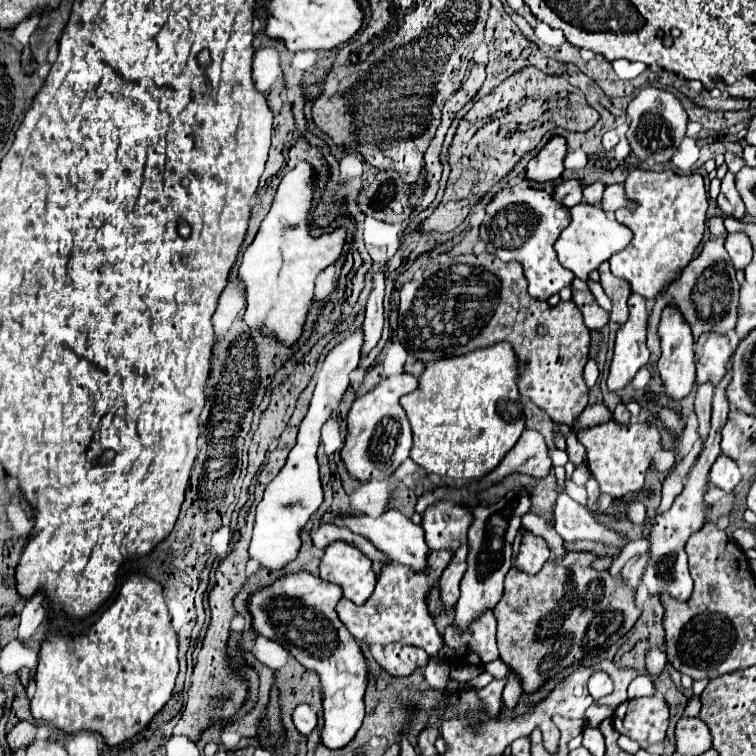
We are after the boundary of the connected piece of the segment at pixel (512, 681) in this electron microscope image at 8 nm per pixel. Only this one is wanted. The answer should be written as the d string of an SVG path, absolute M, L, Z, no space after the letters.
M511 672L510 675L511 676L507 679L507 684L504 687L502 698L509 710L513 710L522 694L522 687L520 684L521 680L515 676L516 674Z

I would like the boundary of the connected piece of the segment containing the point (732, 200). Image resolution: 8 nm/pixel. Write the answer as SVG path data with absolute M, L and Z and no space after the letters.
M728 172L724 178L722 178L722 190L718 194L718 206L722 208L722 212L726 216L732 216L732 218L738 218L742 220L746 210L744 210L744 202L734 186L734 174Z

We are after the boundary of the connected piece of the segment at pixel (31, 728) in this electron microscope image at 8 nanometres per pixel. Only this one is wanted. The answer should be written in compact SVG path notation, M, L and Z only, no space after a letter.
M26 720L18 722L18 724L8 732L8 744L10 744L10 748L12 748L12 750L18 750L20 746L28 746L28 744L34 740L36 730L38 730L38 726L32 724L32 722L26 722Z

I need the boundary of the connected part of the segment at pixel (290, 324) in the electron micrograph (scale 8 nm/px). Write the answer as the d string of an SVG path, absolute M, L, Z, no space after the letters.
M300 162L282 178L274 204L240 264L240 282L246 288L248 300L244 320L252 322L252 326L256 326L262 334L274 334L286 346L292 346L302 334L302 326L314 298L314 278L340 258L346 242L346 232L342 228L324 232L322 236L312 236L308 210L314 188L314 174L308 162Z

